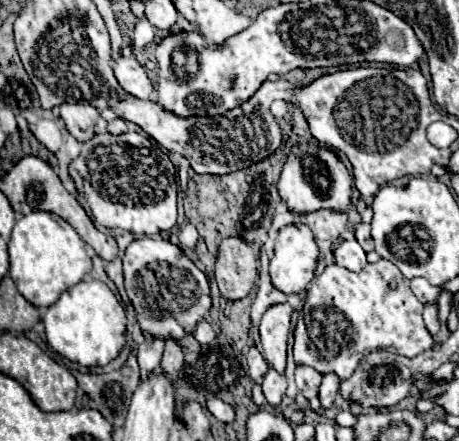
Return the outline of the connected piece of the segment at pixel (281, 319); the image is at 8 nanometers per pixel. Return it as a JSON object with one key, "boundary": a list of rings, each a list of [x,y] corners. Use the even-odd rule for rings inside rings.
{"boundary":[[[276,304],[266,310],[260,322],[264,358],[278,374],[284,374],[286,368],[286,344],[288,344],[292,312],[294,310],[288,304]]]}

